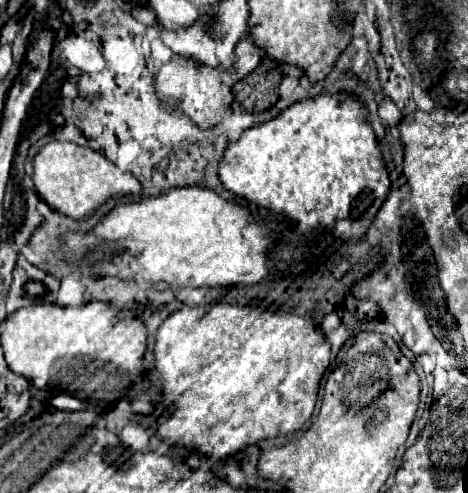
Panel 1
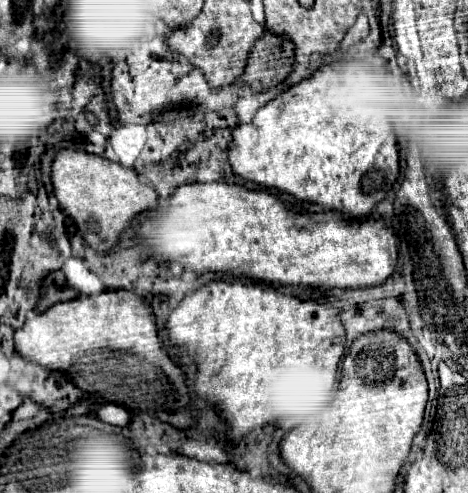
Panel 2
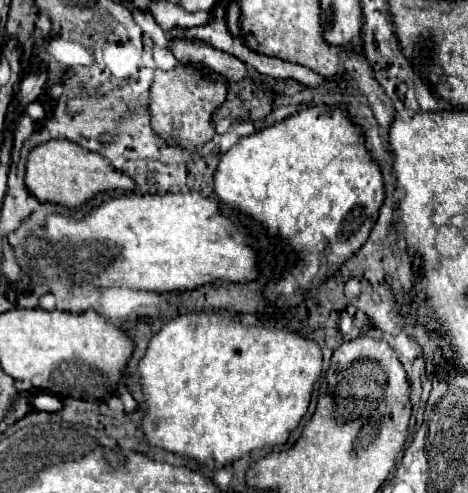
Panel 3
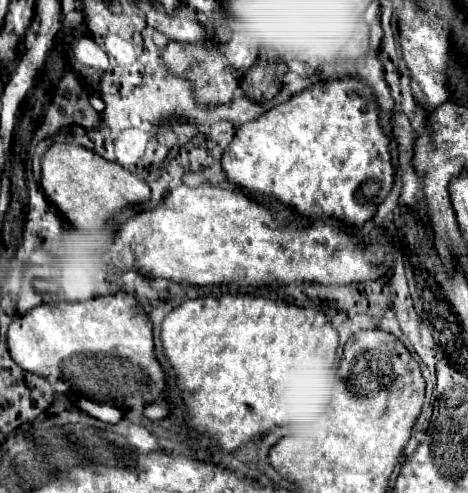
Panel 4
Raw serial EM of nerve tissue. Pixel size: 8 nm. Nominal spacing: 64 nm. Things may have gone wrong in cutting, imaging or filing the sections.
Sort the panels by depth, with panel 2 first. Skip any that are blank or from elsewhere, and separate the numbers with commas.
2, 4, 1, 3

